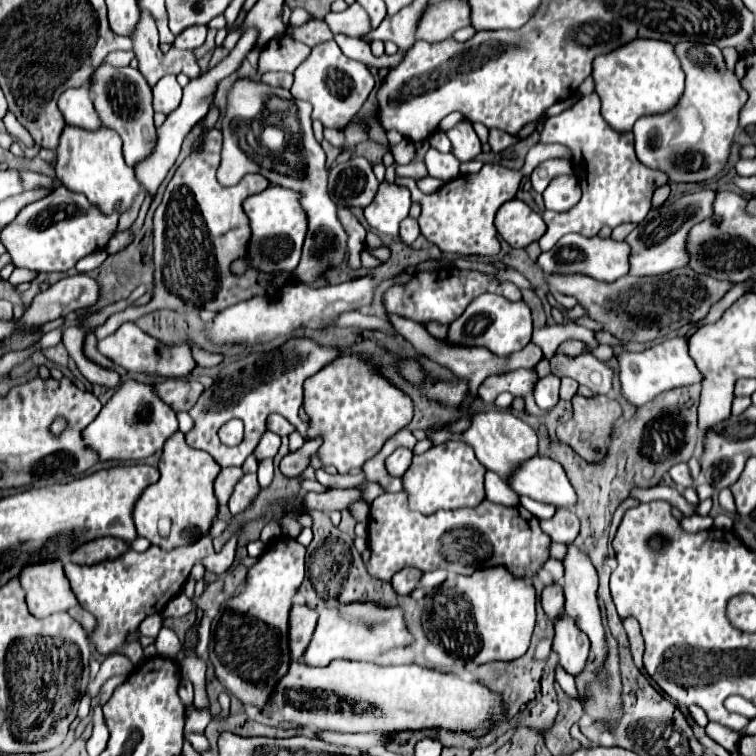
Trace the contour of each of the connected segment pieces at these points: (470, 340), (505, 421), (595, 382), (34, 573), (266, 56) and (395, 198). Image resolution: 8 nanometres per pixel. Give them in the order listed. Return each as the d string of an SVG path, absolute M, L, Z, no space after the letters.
M481 293L477 295L465 313L449 325L447 339L457 345L483 345L497 355L511 355L531 341L531 309L525 301L509 301L501 295Z
M485 411L485 413L477 413L471 417L471 423L465 431L461 433L453 433L449 429L449 423L439 423L439 425L431 425L429 429L425 429L427 439L433 445L441 445L445 441L463 441L469 447L473 447L477 459L491 471L495 471L503 481L509 479L511 471L525 459L537 455L537 435L535 431L521 421L519 417L507 413L507 411Z
M579 355L575 359L561 357L555 361L555 373L575 379L579 385L587 386L595 393L611 391L613 371L599 359L593 359L591 355Z
M39 561L23 567L19 583L25 591L29 611L35 617L47 617L77 605L61 561Z
M289 35L273 37L259 57L259 73L265 71L289 71L293 73L303 59L311 53L311 47L291 39Z
M381 181L375 193L375 199L365 207L367 223L387 235L399 233L399 221L409 215L411 195L405 187Z

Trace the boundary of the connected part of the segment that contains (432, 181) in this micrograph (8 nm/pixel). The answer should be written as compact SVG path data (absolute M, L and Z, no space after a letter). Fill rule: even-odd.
M427 176L417 181L417 185L423 193L431 194L440 189L444 185L444 183L439 179Z

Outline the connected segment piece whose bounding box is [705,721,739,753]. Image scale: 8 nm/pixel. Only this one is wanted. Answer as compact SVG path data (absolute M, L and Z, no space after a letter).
M709 721L709 725L705 727L705 731L707 731L707 735L713 741L717 741L719 745L723 745L729 753L737 751L737 741L739 741L739 733L737 731L731 731L731 729L715 723L715 721Z

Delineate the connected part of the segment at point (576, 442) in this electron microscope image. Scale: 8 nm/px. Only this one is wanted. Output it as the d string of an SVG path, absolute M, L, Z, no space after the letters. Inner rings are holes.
M575 395L571 399L571 405L573 405L573 417L557 427L559 439L563 443L571 445L583 459L587 459L591 463L601 461L607 453L607 439L611 437L613 421L619 419L619 415L621 415L621 405L607 395L593 395L593 397Z

